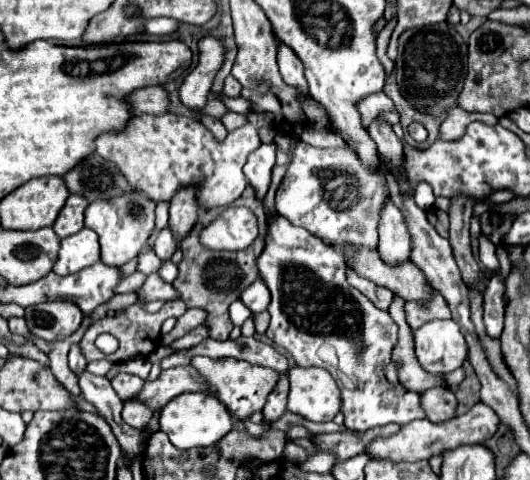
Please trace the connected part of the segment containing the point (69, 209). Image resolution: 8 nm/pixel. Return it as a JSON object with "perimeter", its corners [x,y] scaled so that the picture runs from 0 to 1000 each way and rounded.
{"perimeter":[[[132,406],[125,415],[125,427],[113,435],[109,456],[98,469],[109,494],[128,494],[136,485],[147,485],[158,473],[162,427],[166,427],[166,419],[155,406]]]}

